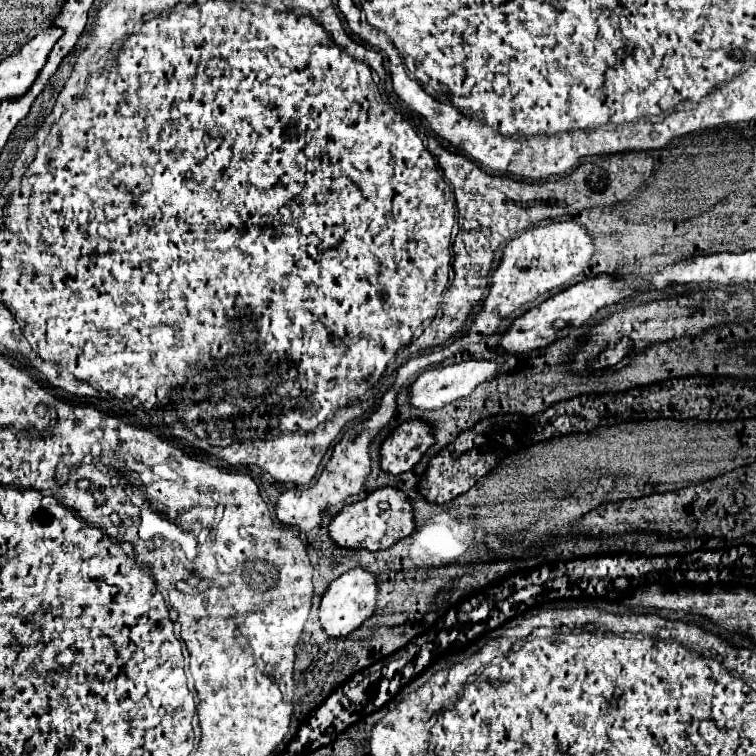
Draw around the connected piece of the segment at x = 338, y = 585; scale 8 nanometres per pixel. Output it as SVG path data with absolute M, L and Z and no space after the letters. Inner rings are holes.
M356 566L348 570L346 574L342 574L340 578L336 578L330 584L320 604L320 622L322 622L324 632L332 638L338 638L338 636L348 636L350 632L360 628L366 620L374 616L378 594L380 594L380 588L378 588L376 576L362 566Z

